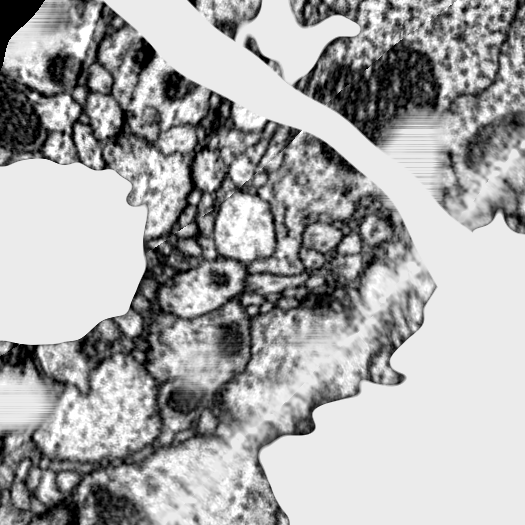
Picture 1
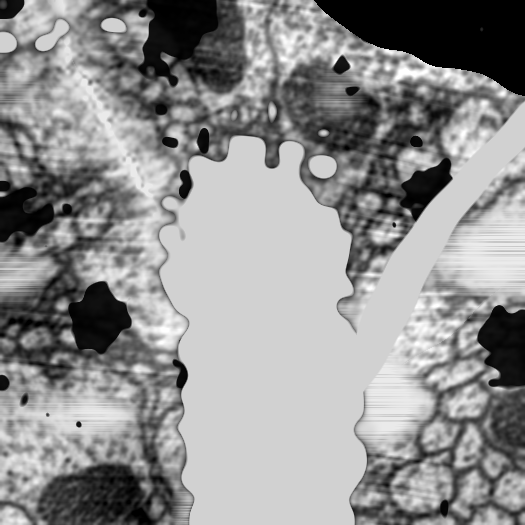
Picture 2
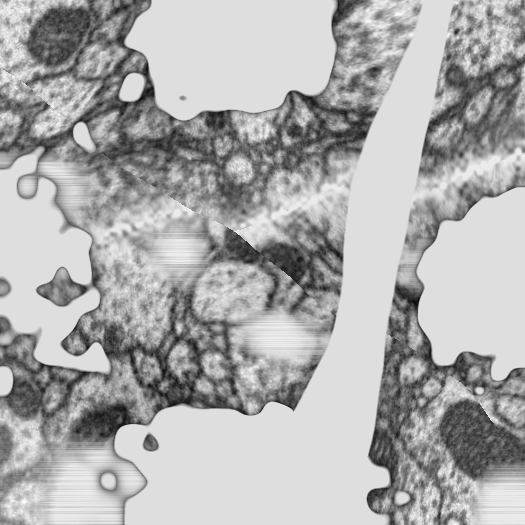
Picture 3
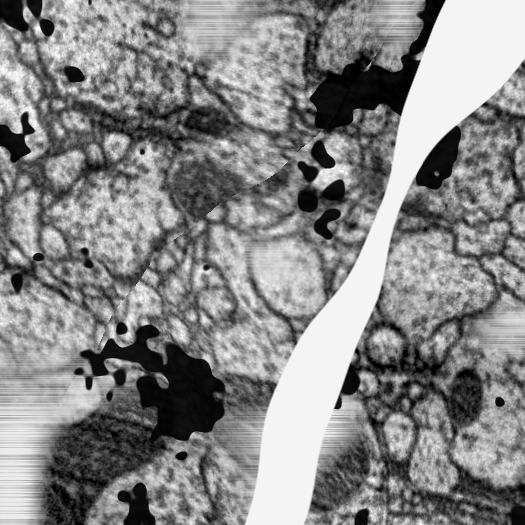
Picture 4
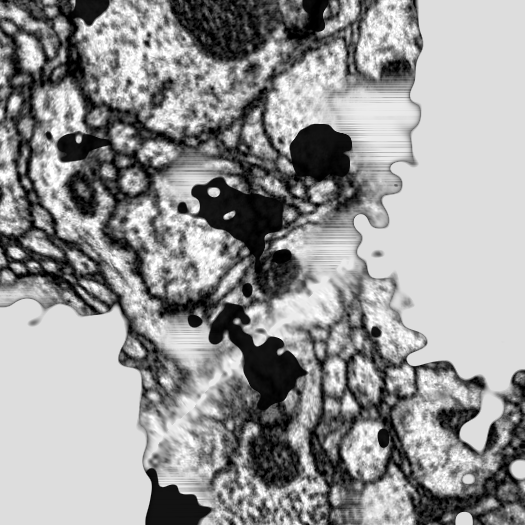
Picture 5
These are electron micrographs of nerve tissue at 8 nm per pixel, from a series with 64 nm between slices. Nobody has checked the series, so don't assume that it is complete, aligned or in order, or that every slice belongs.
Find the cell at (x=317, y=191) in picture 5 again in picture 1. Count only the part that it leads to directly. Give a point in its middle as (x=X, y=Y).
(x=129, y=319)

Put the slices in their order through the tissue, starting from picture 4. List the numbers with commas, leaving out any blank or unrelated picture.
4, 1, 2, 3, 5

